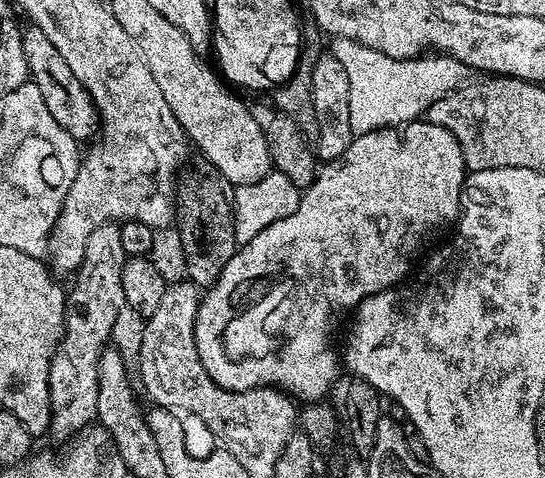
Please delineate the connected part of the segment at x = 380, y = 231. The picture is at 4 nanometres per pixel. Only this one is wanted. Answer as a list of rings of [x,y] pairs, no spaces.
[[[417,120],[399,126],[384,126],[381,130],[355,135],[350,148],[346,148],[346,152],[342,152],[338,160],[327,163],[317,173],[316,179],[301,193],[298,209],[291,216],[286,216],[286,220],[278,220],[278,224],[270,224],[270,228],[258,232],[254,240],[239,247],[230,264],[222,268],[216,282],[207,287],[206,293],[201,297],[194,324],[194,340],[198,360],[202,368],[206,368],[210,380],[214,380],[214,384],[227,390],[256,390],[259,386],[279,388],[283,393],[304,404],[319,403],[327,399],[328,389],[335,384],[336,377],[340,374],[340,366],[342,370],[341,359],[340,362],[336,359],[336,350],[332,347],[332,317],[342,313],[343,310],[355,311],[362,300],[383,290],[393,289],[407,279],[404,277],[407,276],[408,265],[412,262],[411,254],[423,244],[424,237],[431,230],[436,230],[447,222],[455,223],[459,219],[460,192],[464,188],[465,177],[466,167],[458,140],[454,140],[454,136],[446,132],[446,128],[433,122]]]

